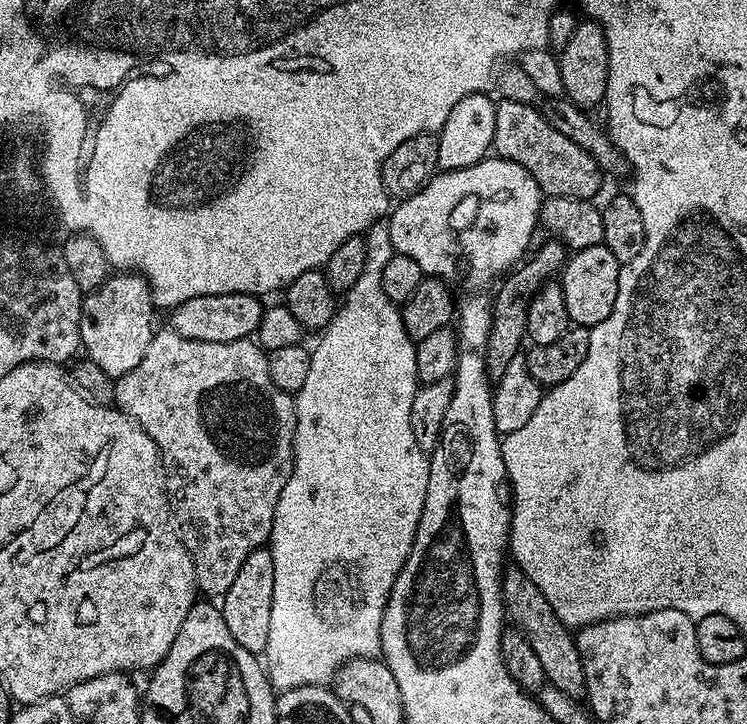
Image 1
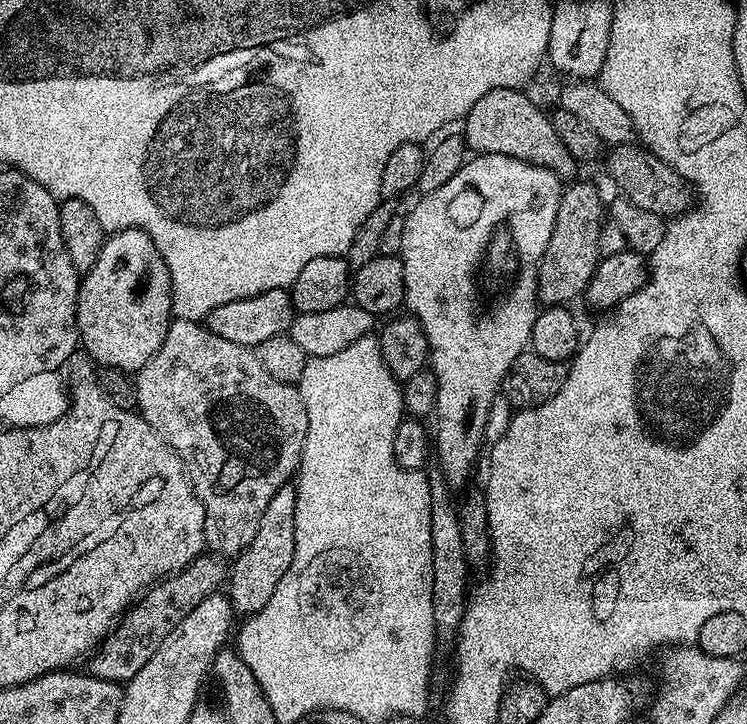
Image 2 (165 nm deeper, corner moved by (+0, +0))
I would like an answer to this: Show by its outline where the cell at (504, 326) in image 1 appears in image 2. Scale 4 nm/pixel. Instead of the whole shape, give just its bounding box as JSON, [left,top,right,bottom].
[538,184,606,302]

